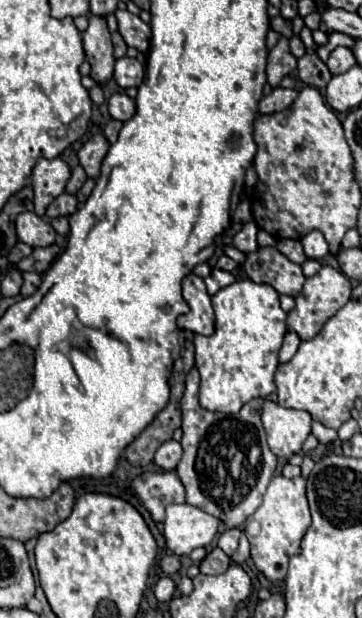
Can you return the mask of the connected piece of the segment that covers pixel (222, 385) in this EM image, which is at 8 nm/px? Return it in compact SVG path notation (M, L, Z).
M250 278L238 280L212 296L216 312L216 332L212 336L196 336L196 366L200 370L200 404L212 412L236 414L252 398L266 398L276 392L274 372L278 368L278 350L286 334L286 312L280 308L280 294L270 284L256 284Z

